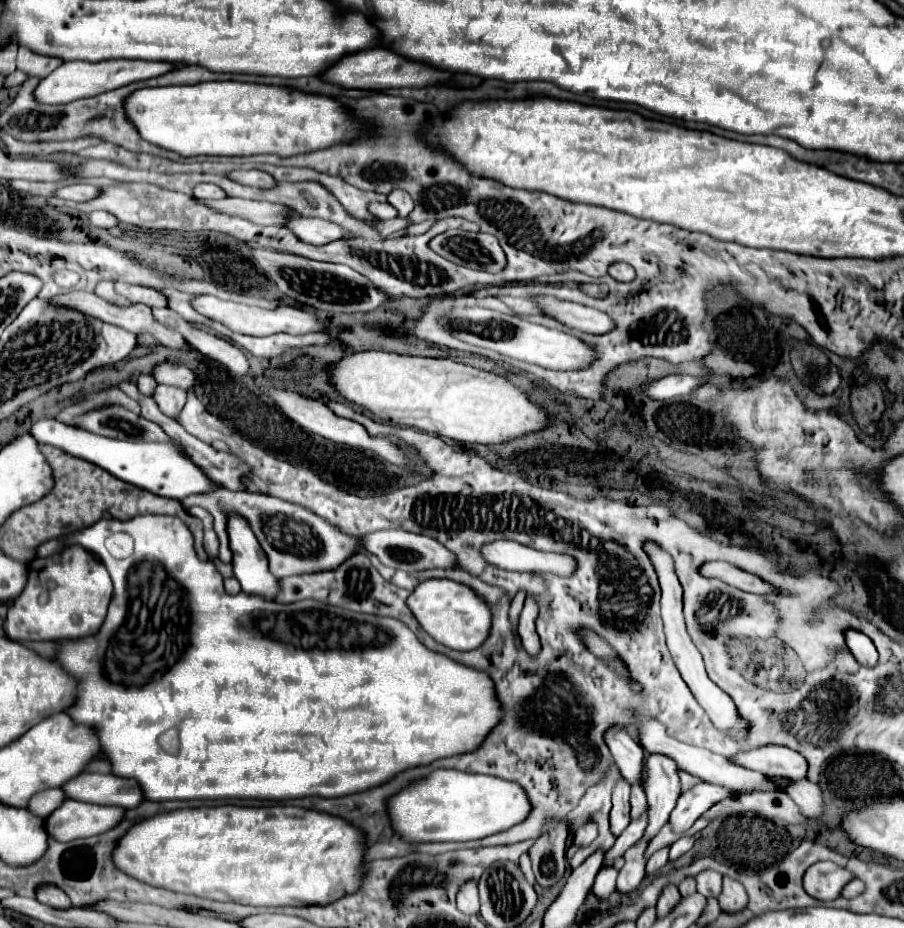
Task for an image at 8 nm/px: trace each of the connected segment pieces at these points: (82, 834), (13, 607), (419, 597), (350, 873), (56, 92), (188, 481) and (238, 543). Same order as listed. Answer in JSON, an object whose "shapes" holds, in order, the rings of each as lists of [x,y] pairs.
{"shapes":[[[[66,800],[62,808],[56,808],[44,822],[48,836],[58,842],[72,842],[78,838],[88,838],[110,830],[118,820],[122,820],[124,808],[96,806],[76,800]]],[[[80,546],[60,554],[36,558],[28,564],[28,584],[22,596],[8,606],[4,630],[10,640],[60,640],[96,634],[112,598],[112,580],[106,566]]],[[[426,580],[414,588],[414,592],[406,600],[414,618],[436,642],[468,652],[478,648],[490,630],[490,610],[484,600],[480,600],[468,586],[458,584],[454,580]]],[[[228,804],[216,808],[174,810],[146,818],[134,824],[116,842],[112,860],[124,874],[180,894],[250,906],[310,906],[330,904],[330,900],[358,890],[364,872],[362,854],[364,834],[342,818],[296,806],[242,808]]],[[[102,60],[102,62],[64,62],[62,66],[58,66],[50,76],[46,76],[38,88],[34,90],[34,98],[38,100],[38,104],[68,104],[80,98],[90,98],[90,96],[98,96],[102,92],[126,86],[134,80],[146,80],[146,78],[154,78],[160,74],[166,74],[172,70],[172,64],[154,64],[154,62],[146,62],[146,60]]],[[[54,418],[34,422],[30,434],[42,444],[56,446],[76,458],[84,458],[104,468],[118,480],[124,480],[128,484],[134,484],[142,490],[148,490],[164,498],[184,500],[192,494],[210,494],[216,488],[220,488],[220,484],[214,484],[206,476],[206,472],[202,472],[202,468],[198,468],[198,464],[194,464],[188,456],[184,456],[182,450],[172,442],[130,442],[130,440],[106,438],[70,424],[62,424]]],[[[230,512],[226,514],[226,526],[230,550],[234,554],[234,576],[242,584],[242,590],[274,600],[274,592],[278,592],[278,580],[270,576],[266,554],[262,552],[250,524],[236,512]]]]}

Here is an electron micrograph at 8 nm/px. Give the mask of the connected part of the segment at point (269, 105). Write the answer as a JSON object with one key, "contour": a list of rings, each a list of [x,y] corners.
{"contour":[[[202,82],[194,86],[142,88],[126,96],[124,104],[126,120],[134,124],[146,142],[180,156],[276,154],[286,158],[350,142],[362,134],[362,126],[352,120],[340,102],[280,86]]]}

